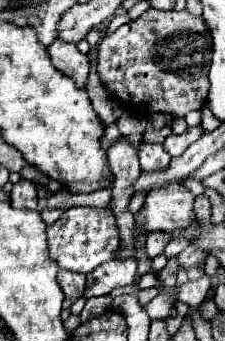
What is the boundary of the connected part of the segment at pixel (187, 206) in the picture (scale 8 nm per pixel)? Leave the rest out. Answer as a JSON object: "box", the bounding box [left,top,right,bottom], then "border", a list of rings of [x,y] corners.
{"box":[136,183,194,231],"border":[[[180,183],[168,185],[166,189],[154,189],[146,195],[142,209],[136,213],[144,219],[144,229],[170,231],[188,225],[194,219],[194,195]]]}

